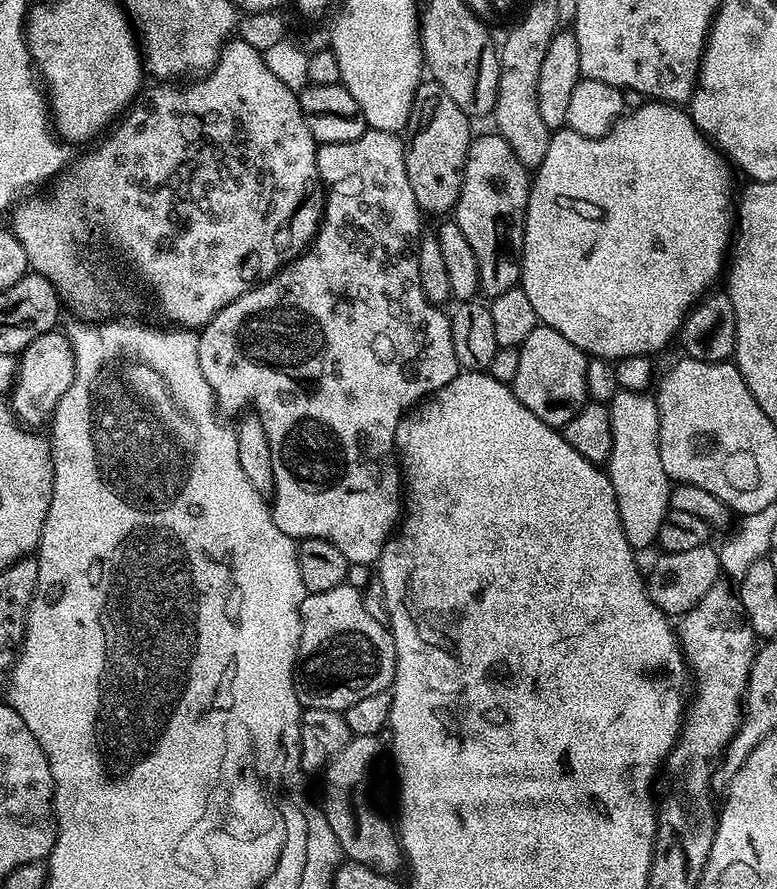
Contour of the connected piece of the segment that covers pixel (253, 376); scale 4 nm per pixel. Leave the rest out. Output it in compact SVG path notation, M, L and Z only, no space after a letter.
M368 128L361 136L354 138L354 142L334 142L333 144L319 145L316 150L316 165L318 166L318 174L324 194L324 214L320 217L320 227L317 228L316 235L311 237L306 250L301 251L295 260L285 264L276 275L265 280L263 284L257 284L248 292L243 292L241 296L234 298L234 302L230 302L222 310L218 310L218 314L213 320L204 325L198 332L200 337L198 342L198 366L202 366L202 375L206 378L206 382L210 384L210 390L216 399L217 409L221 413L236 412L235 414L240 414L247 409L244 408L247 404L253 404L256 407L253 408L254 414L262 422L262 430L266 432L266 438L270 444L270 462L274 466L274 486L276 490L271 497L270 507L272 521L278 526L278 530L282 530L282 534L291 536L297 542L302 540L325 540L333 544L344 555L349 564L364 563L369 566L375 565L379 561L385 542L388 541L389 536L393 535L394 529L402 516L402 469L394 451L396 427L400 425L400 419L403 418L405 412L419 404L421 400L431 396L432 393L437 392L442 386L449 384L462 371L458 358L454 354L454 338L452 337L452 322L449 313L441 305L433 304L429 300L427 294L422 290L422 282L418 278L416 250L422 239L422 231L420 232L422 213L418 202L414 198L414 190L410 190L410 178L406 178L406 158L404 157L406 144L403 139L401 141L400 139L401 137L395 132L383 132L377 128Z

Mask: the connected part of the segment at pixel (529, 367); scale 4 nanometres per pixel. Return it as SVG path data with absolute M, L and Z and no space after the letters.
M543 326L535 328L519 349L518 371L510 385L515 397L518 398L518 402L522 402L522 406L526 406L526 410L530 410L530 414L542 418L542 422L546 422L552 428L563 429L564 424L570 422L570 418L574 418L574 414L578 414L578 410L583 408L588 400L586 366L589 357L578 346L574 346L574 342L562 338L558 330Z

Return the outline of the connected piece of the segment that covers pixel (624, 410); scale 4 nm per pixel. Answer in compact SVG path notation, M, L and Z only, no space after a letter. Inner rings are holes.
M621 390L611 400L608 413L612 449L606 461L606 471L618 498L622 530L633 550L641 550L657 543L659 528L670 511L670 481L666 470L662 470L658 450L658 410L651 395Z

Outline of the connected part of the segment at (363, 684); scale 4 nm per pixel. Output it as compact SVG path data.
M347 583L334 590L309 592L300 604L300 649L296 652L296 697L301 709L344 710L356 702L379 692L388 692L396 676L396 644L385 621L366 614L364 598L359 587Z

